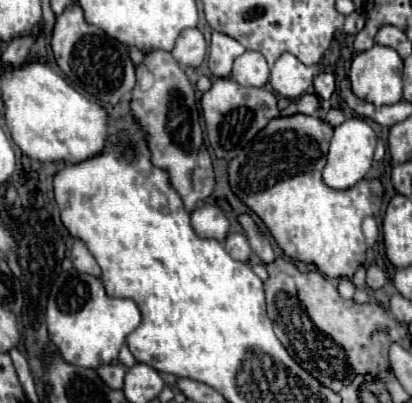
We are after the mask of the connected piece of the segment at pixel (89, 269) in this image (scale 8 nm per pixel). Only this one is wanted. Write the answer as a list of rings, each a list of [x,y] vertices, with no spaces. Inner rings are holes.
[[[80,239],[74,241],[74,247],[72,247],[72,255],[70,255],[70,259],[72,259],[72,263],[74,263],[74,267],[76,267],[78,271],[86,271],[88,275],[100,277],[100,267],[98,267],[96,259],[90,255],[90,251],[86,249],[86,245],[84,245]]]

